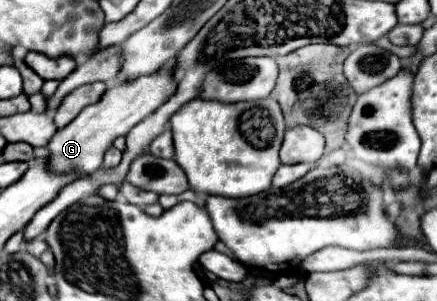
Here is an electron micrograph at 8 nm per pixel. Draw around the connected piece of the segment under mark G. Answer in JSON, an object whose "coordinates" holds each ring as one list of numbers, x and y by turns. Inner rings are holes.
{"coordinates":[[164,67,156,75,138,77,130,83,118,83,112,89,108,89,98,103,88,105,70,125,60,129,50,139,48,143,50,171,62,175,62,173,78,173,78,171,94,173,96,169,100,169,104,151,112,147,114,139,120,135,128,135,128,131,136,123,152,115,152,111,156,111,156,107,160,107,160,103,164,103,164,99,168,99,172,91,176,91,176,79,172,79,170,69,172,67]]}

